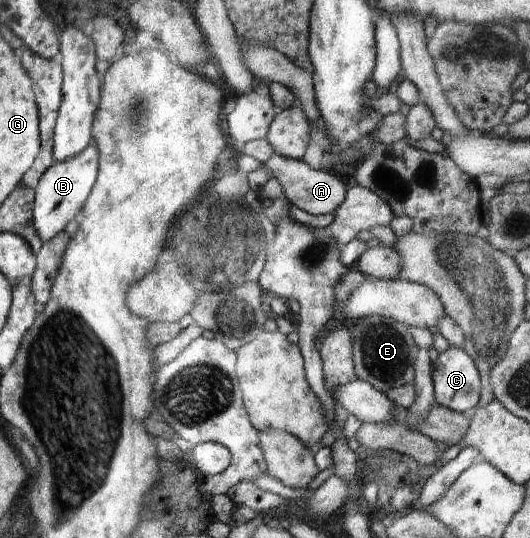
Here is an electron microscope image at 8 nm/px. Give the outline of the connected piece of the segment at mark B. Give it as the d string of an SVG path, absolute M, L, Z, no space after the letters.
M92 141L84 152L65 162L55 161L55 164L45 171L39 185L34 189L36 199L33 203L33 222L42 241L49 242L64 231L70 219L74 219L74 215L80 211L80 207L93 190L98 168L99 153Z

